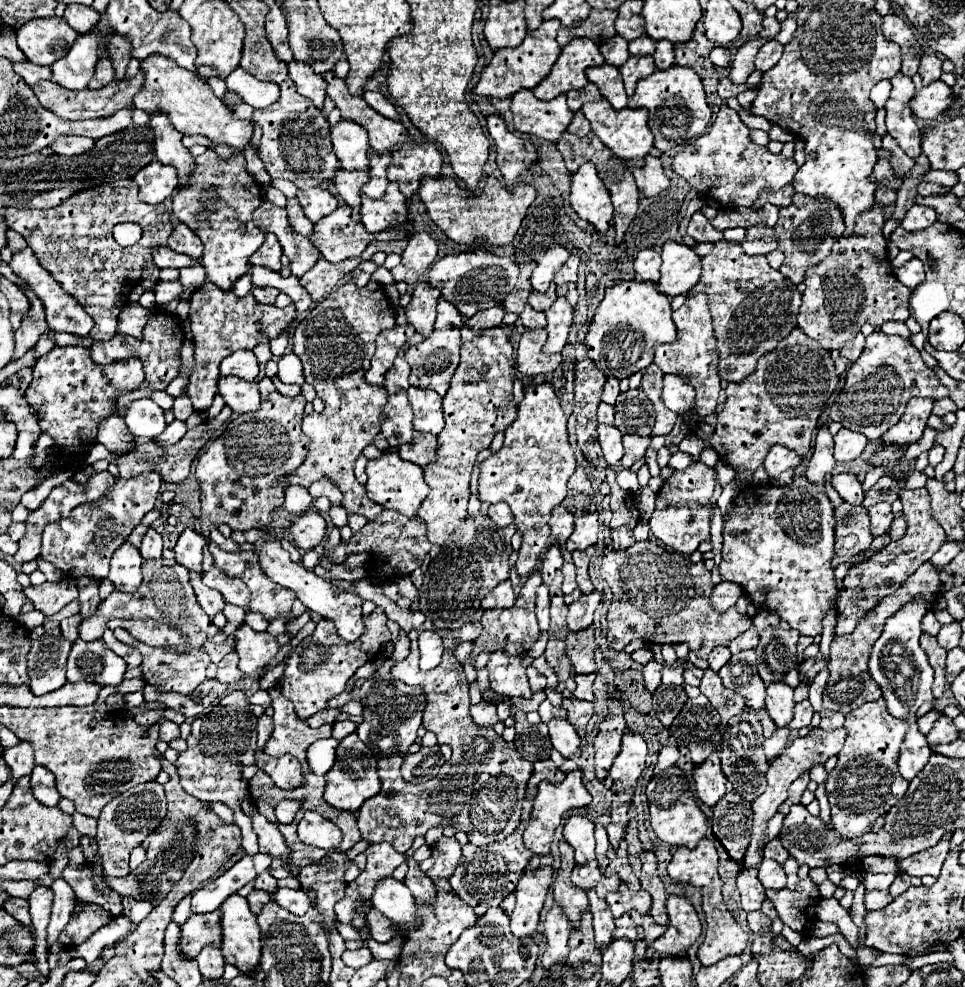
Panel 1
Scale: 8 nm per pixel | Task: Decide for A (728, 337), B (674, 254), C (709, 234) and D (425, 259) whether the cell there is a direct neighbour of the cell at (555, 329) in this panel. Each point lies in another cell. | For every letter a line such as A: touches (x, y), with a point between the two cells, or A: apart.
A: apart
B: apart
C: apart
D: apart

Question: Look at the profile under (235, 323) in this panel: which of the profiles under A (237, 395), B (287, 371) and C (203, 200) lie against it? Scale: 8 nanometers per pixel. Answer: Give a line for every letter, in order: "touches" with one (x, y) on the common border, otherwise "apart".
A: touches (217, 385)
B: apart
C: touches (217, 287)

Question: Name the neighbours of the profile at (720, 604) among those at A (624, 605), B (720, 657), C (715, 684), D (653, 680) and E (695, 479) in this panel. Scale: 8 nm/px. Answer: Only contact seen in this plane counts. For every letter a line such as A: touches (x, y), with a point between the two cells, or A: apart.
A: touches (713, 606)
B: apart
C: apart
D: apart
E: apart

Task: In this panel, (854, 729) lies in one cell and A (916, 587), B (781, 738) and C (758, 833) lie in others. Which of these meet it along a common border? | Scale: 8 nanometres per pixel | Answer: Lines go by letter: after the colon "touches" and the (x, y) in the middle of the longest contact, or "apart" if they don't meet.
A: touches (863, 703)
B: apart
C: touches (844, 740)

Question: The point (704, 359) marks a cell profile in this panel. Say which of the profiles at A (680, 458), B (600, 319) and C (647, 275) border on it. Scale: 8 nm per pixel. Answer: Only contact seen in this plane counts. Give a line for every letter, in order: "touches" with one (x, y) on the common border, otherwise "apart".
A: apart
B: touches (667, 342)
C: apart

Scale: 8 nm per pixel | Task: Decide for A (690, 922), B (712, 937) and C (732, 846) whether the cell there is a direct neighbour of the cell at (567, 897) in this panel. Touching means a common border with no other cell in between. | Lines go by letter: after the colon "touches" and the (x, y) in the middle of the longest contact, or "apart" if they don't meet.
A: apart
B: apart
C: apart

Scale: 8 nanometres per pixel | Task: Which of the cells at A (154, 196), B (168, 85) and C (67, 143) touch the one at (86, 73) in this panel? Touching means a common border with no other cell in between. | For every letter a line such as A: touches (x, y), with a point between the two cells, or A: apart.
A: apart
B: apart
C: apart

